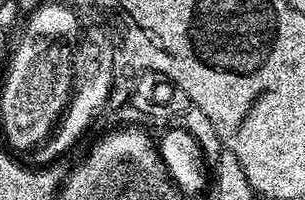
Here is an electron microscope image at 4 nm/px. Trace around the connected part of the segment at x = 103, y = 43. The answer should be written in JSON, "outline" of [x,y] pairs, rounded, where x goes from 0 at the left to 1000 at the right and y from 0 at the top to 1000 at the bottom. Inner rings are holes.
{"outline":[[[289,135],[272,155],[262,215],[249,240],[252,300],[243,330],[239,465],[200,585],[177,675],[118,740],[102,780],[102,815],[115,835],[154,835],[187,815],[230,730],[272,670],[308,580],[357,515],[364,455],[374,435],[374,330],[380,260],[357,180],[328,140]]]}

